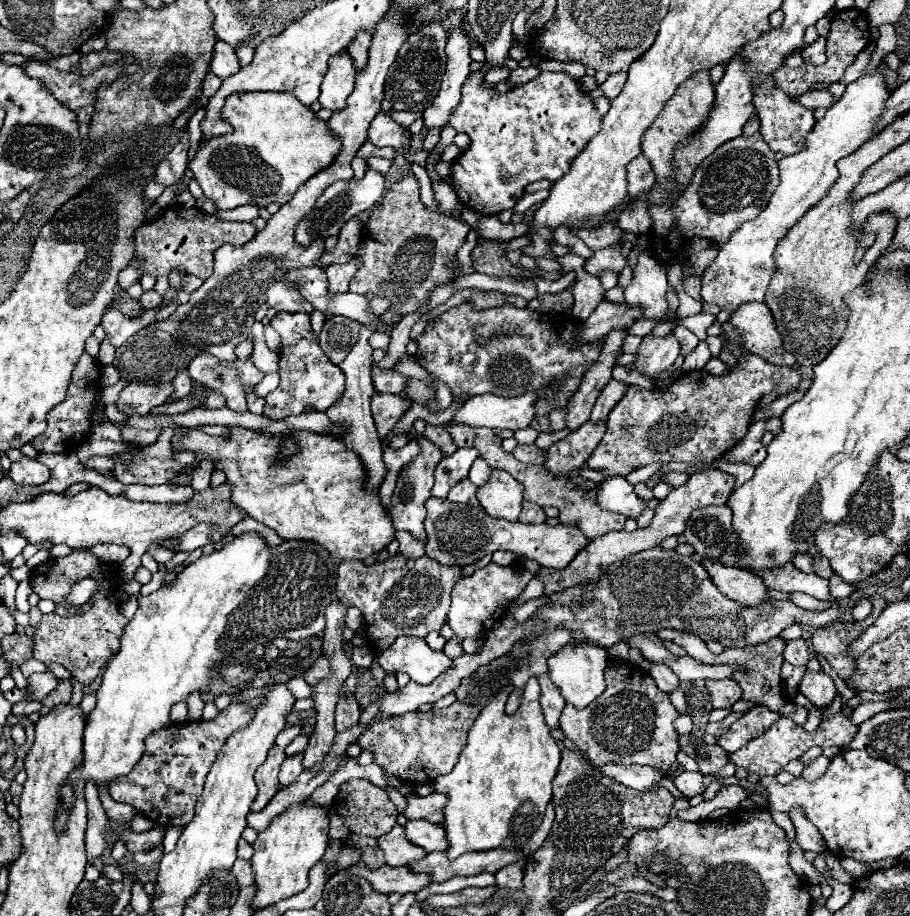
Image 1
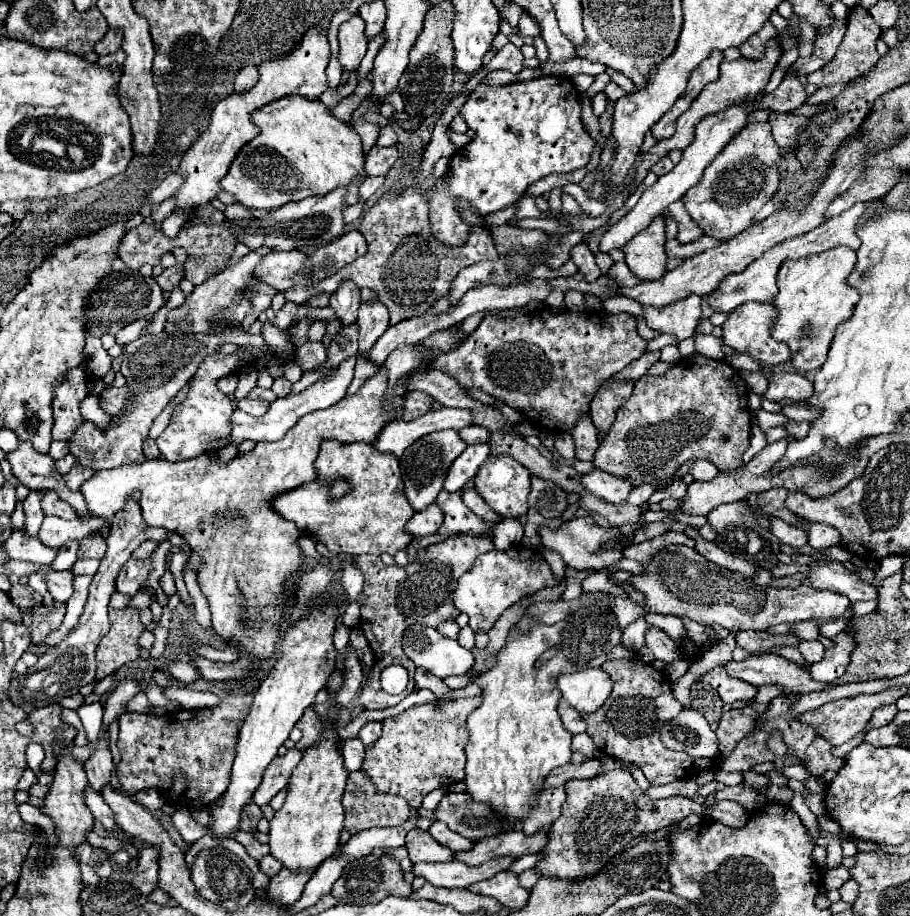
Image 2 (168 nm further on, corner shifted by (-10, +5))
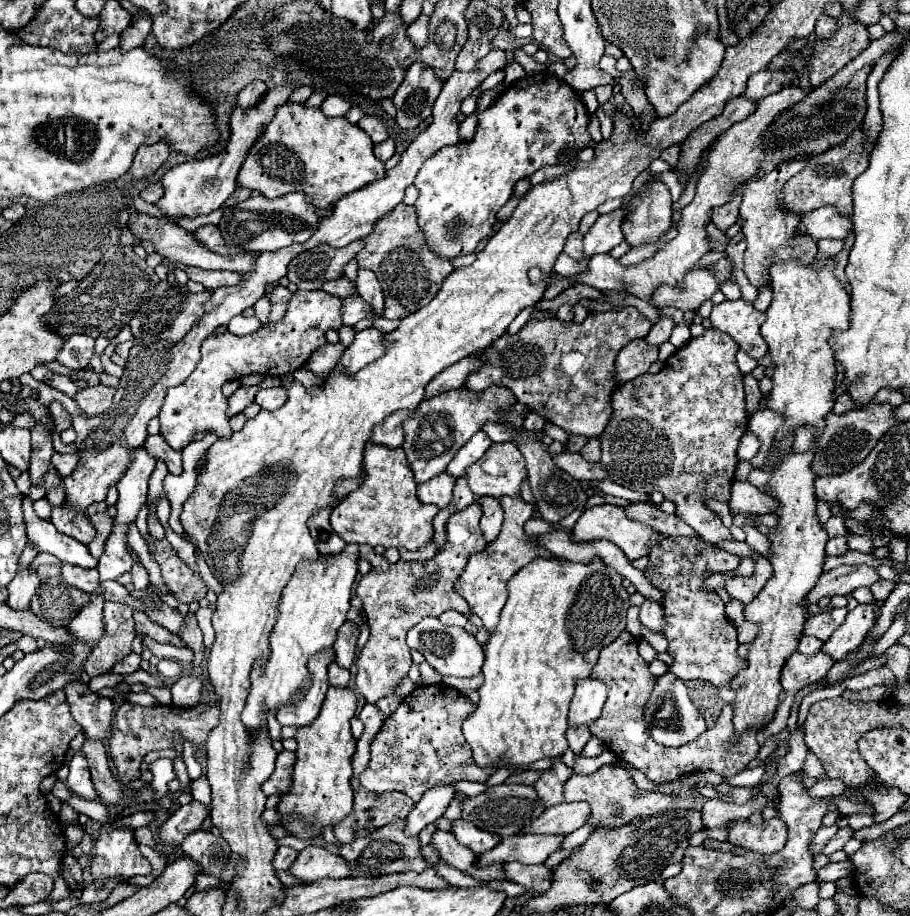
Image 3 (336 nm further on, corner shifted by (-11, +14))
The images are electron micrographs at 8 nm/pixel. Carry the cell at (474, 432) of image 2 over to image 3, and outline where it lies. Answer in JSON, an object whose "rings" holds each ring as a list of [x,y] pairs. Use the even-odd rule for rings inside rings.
{"rings":[[[487,422],[481,430],[487,432],[487,436],[489,436],[493,442],[509,442],[509,440],[513,440],[513,436],[515,436],[513,430],[509,430],[507,426],[503,426],[503,424],[499,424],[499,422]]]}

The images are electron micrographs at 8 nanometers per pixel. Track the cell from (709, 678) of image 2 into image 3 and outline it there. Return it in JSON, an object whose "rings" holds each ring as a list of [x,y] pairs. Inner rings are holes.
{"rings":[[[659,536],[659,542],[649,550],[649,566],[657,566],[657,572],[647,570],[647,578],[653,586],[665,592],[665,618],[667,626],[663,636],[669,640],[669,654],[673,656],[673,674],[681,680],[709,680],[715,686],[731,688],[731,680],[745,660],[737,656],[737,630],[725,618],[725,604],[715,592],[703,590],[703,578],[709,572],[735,570],[739,566],[739,556],[733,556],[717,546],[705,544],[699,536]]]}

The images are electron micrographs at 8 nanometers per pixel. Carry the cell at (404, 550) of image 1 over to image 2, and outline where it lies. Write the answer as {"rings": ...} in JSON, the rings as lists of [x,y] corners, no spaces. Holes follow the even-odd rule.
{"rings":[[[436,503],[428,505],[428,509],[422,509],[420,513],[414,513],[414,517],[408,521],[406,529],[418,539],[424,535],[432,535],[442,525],[444,513],[440,513],[440,507]]]}

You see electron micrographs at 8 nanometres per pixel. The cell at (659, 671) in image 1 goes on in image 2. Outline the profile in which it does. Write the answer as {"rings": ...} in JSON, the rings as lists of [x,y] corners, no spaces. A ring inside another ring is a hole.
{"rings":[[[648,627],[644,639],[646,639],[646,647],[654,653],[654,657],[664,661],[666,665],[678,657],[678,645],[662,629]]]}

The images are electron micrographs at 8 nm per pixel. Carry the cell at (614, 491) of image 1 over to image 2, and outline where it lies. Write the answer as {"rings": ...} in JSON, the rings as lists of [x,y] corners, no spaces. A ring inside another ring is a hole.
{"rings":[[[592,469],[590,473],[584,473],[580,481],[582,481],[584,489],[588,489],[592,495],[606,499],[614,505],[626,503],[626,497],[632,491],[630,481],[614,477],[610,473],[604,473],[602,469]]]}

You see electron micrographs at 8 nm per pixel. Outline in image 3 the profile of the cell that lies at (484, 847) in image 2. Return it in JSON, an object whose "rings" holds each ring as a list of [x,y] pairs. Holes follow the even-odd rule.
{"rings":[[[573,802],[559,804],[547,808],[539,818],[535,818],[529,826],[519,830],[517,834],[569,834],[585,824],[585,816],[589,816],[589,804]]]}

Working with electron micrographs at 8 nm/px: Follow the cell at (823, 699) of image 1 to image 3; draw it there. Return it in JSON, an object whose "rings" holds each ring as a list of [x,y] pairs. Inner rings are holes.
{"rings":[[[859,604],[855,610],[847,614],[845,622],[831,634],[831,638],[823,644],[821,650],[837,662],[861,644],[861,640],[873,628],[873,624],[873,604]]]}

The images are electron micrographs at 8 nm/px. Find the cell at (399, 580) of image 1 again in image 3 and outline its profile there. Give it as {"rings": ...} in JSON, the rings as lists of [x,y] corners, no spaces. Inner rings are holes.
{"rings":[[[475,502],[465,510],[451,514],[451,518],[447,520],[447,540],[441,550],[427,562],[399,560],[397,564],[389,564],[383,556],[375,554],[371,546],[359,546],[359,556],[369,560],[371,564],[371,570],[357,584],[357,596],[363,602],[363,612],[371,636],[357,660],[355,688],[359,694],[363,694],[363,698],[367,698],[369,704],[375,704],[385,696],[395,694],[399,682],[407,676],[413,658],[411,654],[405,654],[405,632],[413,624],[421,622],[425,616],[439,618],[445,610],[457,610],[463,614],[469,612],[467,602],[457,596],[453,584],[461,576],[467,564],[467,556],[473,552],[481,552],[487,546],[479,528],[479,518],[481,508],[477,508]]]}

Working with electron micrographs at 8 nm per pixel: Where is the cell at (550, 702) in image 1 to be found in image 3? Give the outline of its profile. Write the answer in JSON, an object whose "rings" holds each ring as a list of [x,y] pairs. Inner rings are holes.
{"rings":[[[587,724],[569,726],[569,728],[567,728],[567,740],[569,740],[569,746],[571,746],[571,750],[573,750],[575,754],[583,750],[583,746],[587,744],[589,738],[591,738],[591,732],[589,732],[589,726],[587,726]]]}

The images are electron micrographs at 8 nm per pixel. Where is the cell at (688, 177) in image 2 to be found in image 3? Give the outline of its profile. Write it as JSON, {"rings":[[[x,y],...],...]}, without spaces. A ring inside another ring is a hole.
{"rings":[[[621,206],[619,210],[597,218],[597,222],[585,234],[585,240],[583,240],[587,258],[591,258],[593,254],[599,254],[599,252],[609,252],[611,248],[621,244],[621,224],[623,224],[627,212],[629,212],[629,208]]]}

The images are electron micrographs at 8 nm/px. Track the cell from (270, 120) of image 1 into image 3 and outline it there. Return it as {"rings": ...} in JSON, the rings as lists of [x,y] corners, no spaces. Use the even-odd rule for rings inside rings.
{"rings":[[[301,102],[277,106],[271,124],[251,146],[239,174],[241,188],[257,190],[265,198],[303,192],[317,208],[333,206],[341,196],[385,176],[383,162],[373,154],[373,142],[365,130],[345,118],[329,118],[321,108]]]}

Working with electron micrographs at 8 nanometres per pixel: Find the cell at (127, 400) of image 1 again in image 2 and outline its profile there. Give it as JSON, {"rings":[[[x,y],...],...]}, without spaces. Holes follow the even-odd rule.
{"rings":[[[106,387],[100,393],[100,405],[102,405],[104,413],[110,415],[110,417],[118,415],[122,411],[126,393],[128,393],[128,387]]]}

